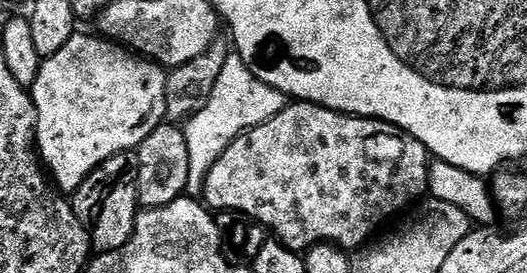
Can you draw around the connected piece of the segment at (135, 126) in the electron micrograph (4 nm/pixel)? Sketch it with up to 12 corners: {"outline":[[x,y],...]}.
{"outline":[[74,34],[31,88],[37,153],[76,194],[166,121],[166,68]]}

